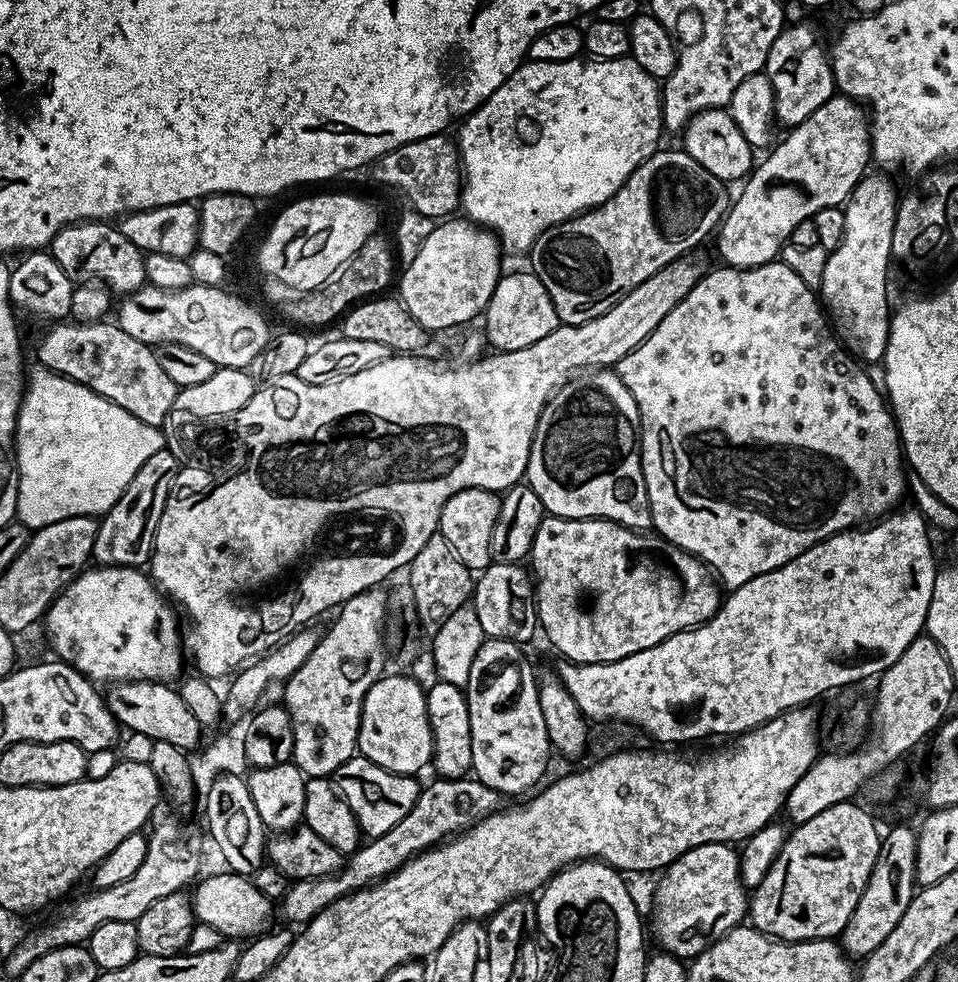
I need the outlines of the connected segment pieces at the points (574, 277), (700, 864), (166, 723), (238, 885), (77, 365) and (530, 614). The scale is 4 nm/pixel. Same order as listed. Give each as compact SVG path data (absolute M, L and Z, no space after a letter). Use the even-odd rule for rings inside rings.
M658 150L636 167L634 174L630 174L628 181L609 200L602 202L596 208L591 208L588 212L580 212L574 218L546 230L532 243L530 271L538 277L542 286L546 286L546 294L550 294L550 302L554 302L554 310L558 314L561 324L581 324L582 322L590 322L590 318L598 318L602 314L606 314L606 310L610 310L623 296L630 294L630 290L634 290L642 282L646 282L646 278L650 278L650 274L658 274L658 270L662 270L670 262L689 255L693 251L691 248L698 247L708 235L709 239L719 229L720 222L724 219L730 207L730 195L728 196L728 192L724 188L727 188L725 181L714 178L714 174L710 174L710 170L698 166L698 162L694 162L694 158L690 158L688 152L683 150L677 150L677 152Z
M733 845L694 846L663 869L661 876L652 928L665 953L681 958L697 956L737 927L749 911L750 896L740 880L740 857Z
M125 680L117 682L107 689L108 708L112 711L117 723L128 727L129 733L146 734L152 740L170 742L170 746L178 746L192 750L200 740L202 727L198 719L182 698L179 691L171 683L155 680Z
M231 870L223 871L206 877L204 881L201 879L195 885L196 893L193 891L190 896L193 917L199 923L214 926L214 930L218 930L224 938L255 938L261 935L269 927L268 919L272 912L274 916L273 901L268 900L249 877L239 876Z
M56 322L49 328L52 329L41 338L36 348L36 356L40 359L37 361L43 367L94 390L102 398L134 414L134 418L155 428L160 428L163 420L172 416L170 406L174 406L178 389L158 363L153 345L130 338L130 334L115 322Z
M523 563L489 564L475 577L470 603L487 639L509 640L524 646L538 632L536 585L531 571Z

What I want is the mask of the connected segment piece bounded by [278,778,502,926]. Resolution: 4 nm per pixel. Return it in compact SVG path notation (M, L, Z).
M436 778L433 784L425 783L410 814L406 814L406 818L402 818L398 826L386 830L386 834L361 843L347 857L340 871L317 880L289 883L278 904L279 915L281 912L290 923L303 926L338 898L357 892L359 888L371 888L391 872L399 870L407 860L413 860L421 852L435 848L437 844L463 832L465 828L472 827L482 818L497 811L501 804L501 793L475 778Z

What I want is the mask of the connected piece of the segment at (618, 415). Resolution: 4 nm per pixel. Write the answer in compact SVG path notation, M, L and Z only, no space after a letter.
M596 370L589 376L592 377L589 380L582 381L581 384L572 382L567 386L561 387L553 392L546 402L546 406L538 418L538 426L534 430L534 442L528 459L526 483L528 487L534 490L534 494L538 494L545 513L549 516L561 516L567 520L612 520L615 524L621 524L627 528L637 530L651 529L652 511L648 505L646 478L642 474L642 462L640 461L640 415L638 414L638 406L634 402L634 394L630 394L630 390L626 390L622 378L614 370Z

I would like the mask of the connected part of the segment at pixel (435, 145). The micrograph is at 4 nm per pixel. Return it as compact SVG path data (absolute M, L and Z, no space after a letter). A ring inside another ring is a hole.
M440 133L404 143L373 161L376 181L392 186L410 200L411 209L420 214L442 220L453 215L462 202L462 165L457 143Z

